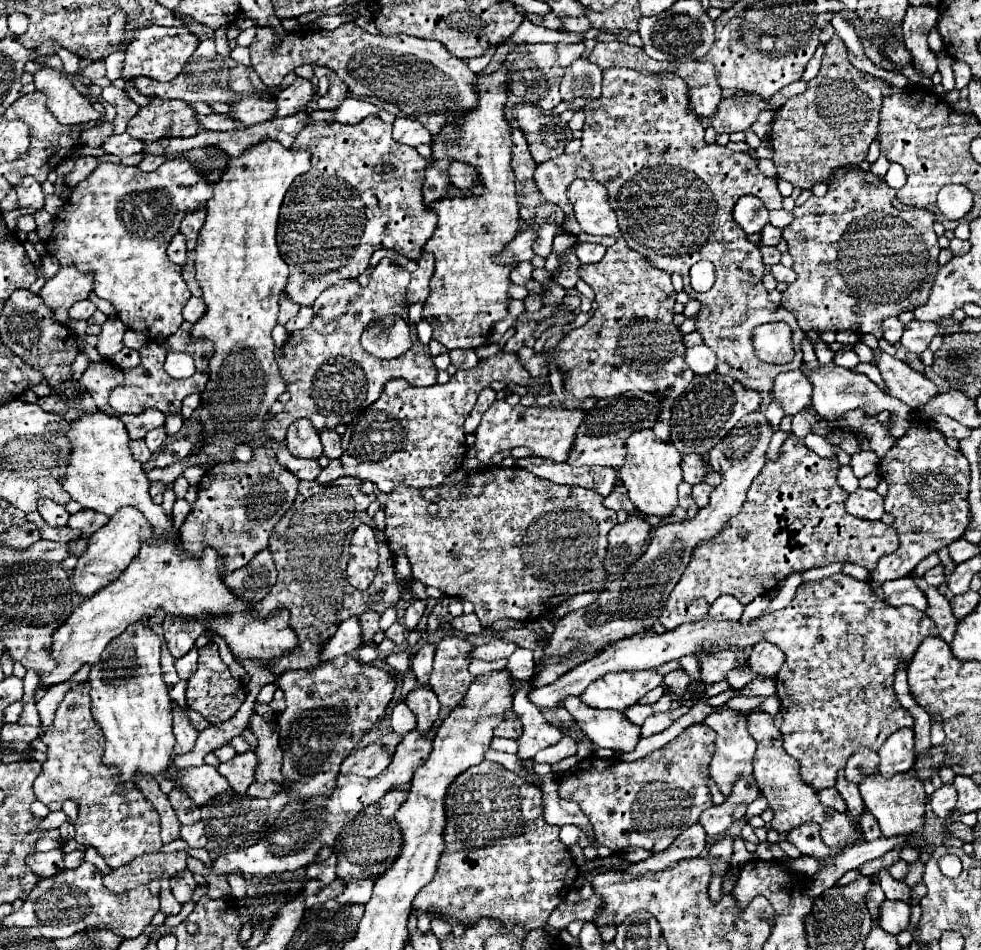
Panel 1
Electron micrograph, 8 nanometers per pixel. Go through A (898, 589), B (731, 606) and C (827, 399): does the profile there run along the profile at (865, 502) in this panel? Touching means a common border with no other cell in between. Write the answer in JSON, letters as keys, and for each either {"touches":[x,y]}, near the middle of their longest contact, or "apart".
{"A":"apart","B":"apart","C":"apart"}

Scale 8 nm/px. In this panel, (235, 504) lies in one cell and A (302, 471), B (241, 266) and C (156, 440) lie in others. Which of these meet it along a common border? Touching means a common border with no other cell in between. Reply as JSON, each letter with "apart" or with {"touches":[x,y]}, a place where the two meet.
{"A":{"touches":[284,466]},"B":{"touches":[226,462]},"C":"apart"}

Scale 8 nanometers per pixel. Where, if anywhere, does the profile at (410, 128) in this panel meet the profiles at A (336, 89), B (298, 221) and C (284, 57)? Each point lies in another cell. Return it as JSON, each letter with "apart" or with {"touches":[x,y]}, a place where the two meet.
{"A":"apart","B":{"touches":[399,142]},"C":{"touches":[419,122]}}

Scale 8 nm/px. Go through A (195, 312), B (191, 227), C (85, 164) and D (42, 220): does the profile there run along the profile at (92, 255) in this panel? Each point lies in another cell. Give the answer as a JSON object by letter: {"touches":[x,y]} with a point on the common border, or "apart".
{"A":{"touches":[183,307]},"B":{"touches":[186,212]},"C":{"touches":[86,176]},"D":{"touches":[51,230]}}

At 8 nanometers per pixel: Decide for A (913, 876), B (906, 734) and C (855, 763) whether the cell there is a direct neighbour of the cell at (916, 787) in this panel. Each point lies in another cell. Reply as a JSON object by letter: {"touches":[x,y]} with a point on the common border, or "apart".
{"A":"apart","B":{"touches":[892,776]},"C":{"touches":[867,777]}}

